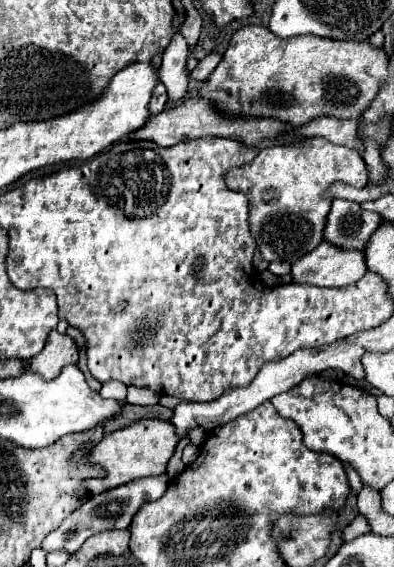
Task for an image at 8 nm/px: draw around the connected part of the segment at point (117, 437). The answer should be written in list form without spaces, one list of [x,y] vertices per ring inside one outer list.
[[[158,418],[136,420],[122,430],[106,434],[86,456],[86,462],[90,462],[90,466],[100,466],[106,472],[106,476],[90,478],[86,490],[90,494],[100,494],[100,492],[116,488],[120,484],[166,472],[166,464],[172,458],[176,444],[178,444],[178,438],[174,434],[174,426],[170,422],[158,420]]]

